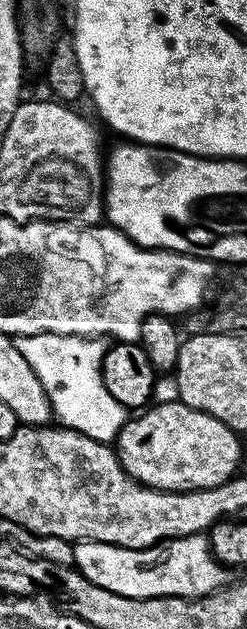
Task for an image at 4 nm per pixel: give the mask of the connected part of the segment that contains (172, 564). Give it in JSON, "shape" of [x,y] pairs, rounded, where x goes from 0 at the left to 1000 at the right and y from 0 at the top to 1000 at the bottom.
{"shape":[[[822,849],[721,852],[559,873],[312,862],[296,868],[291,886],[304,906],[381,924],[381,930],[413,930],[445,936],[445,943],[478,943],[494,949],[603,952],[717,946],[741,952],[814,952],[822,946],[895,938],[927,925],[927,909],[862,886],[846,859]]]}

